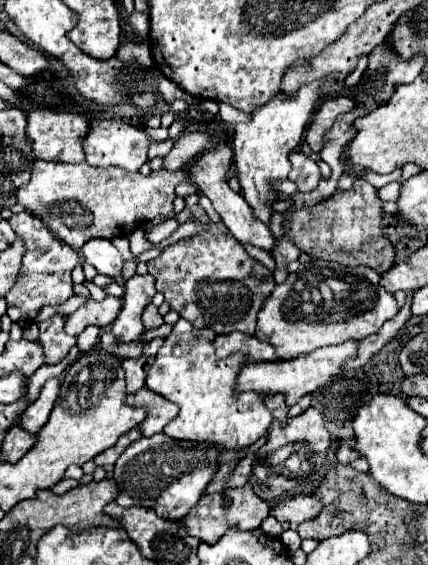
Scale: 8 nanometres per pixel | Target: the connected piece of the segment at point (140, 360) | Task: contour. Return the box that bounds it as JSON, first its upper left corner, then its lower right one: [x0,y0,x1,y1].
[122,356,154,394]

